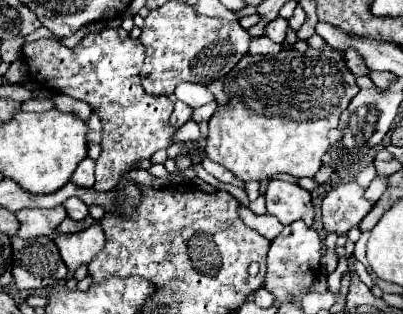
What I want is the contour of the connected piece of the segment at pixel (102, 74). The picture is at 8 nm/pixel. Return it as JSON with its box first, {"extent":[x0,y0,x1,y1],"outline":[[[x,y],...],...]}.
{"extent":[22,27,174,191],"outline":[[[122,27],[90,33],[72,49],[56,39],[38,39],[28,43],[22,53],[30,75],[38,85],[80,99],[100,115],[104,131],[100,143],[102,153],[96,159],[96,191],[110,191],[136,161],[150,159],[158,149],[170,147],[174,129],[168,119],[174,103],[168,97],[156,97],[144,91],[140,83],[144,47]]]}

